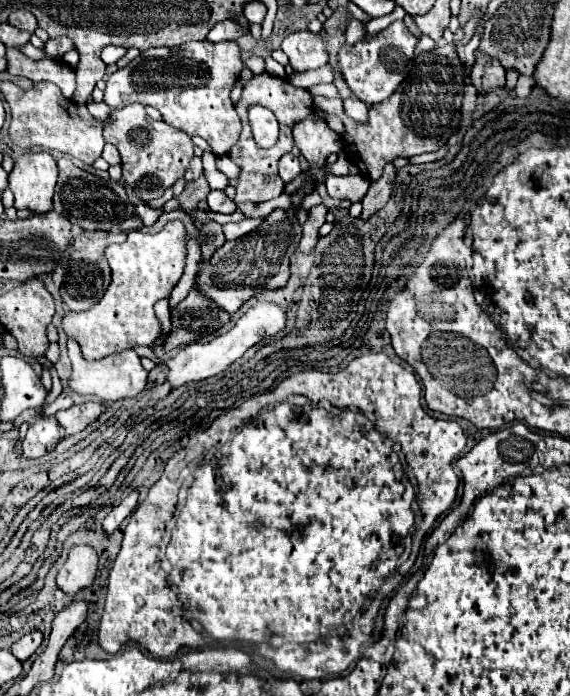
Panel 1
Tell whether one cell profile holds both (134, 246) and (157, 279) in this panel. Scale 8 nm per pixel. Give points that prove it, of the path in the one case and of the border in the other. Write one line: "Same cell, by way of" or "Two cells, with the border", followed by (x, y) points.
Same cell, by way of (142, 264)

